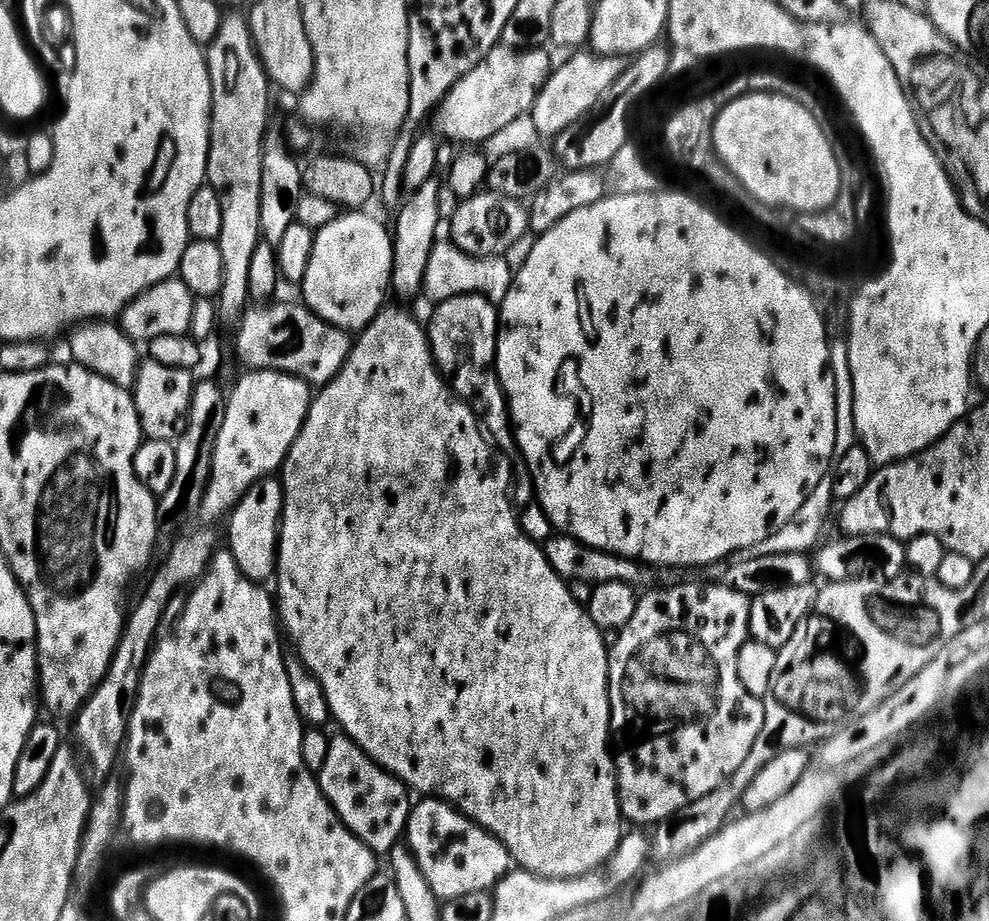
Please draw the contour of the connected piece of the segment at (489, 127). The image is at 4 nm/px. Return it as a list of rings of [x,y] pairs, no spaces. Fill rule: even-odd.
[[[498,46],[446,94],[434,113],[436,128],[445,141],[464,144],[460,146],[480,146],[483,140],[506,131],[515,120],[523,116],[525,119],[531,113],[536,95],[553,71],[554,60],[540,48],[517,50]]]

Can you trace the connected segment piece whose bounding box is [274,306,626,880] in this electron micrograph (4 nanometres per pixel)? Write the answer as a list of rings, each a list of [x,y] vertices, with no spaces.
[[[385,306],[379,314],[372,319],[372,324],[355,337],[352,352],[348,360],[342,366],[342,370],[331,382],[323,385],[315,393],[312,404],[308,407],[308,417],[294,442],[294,446],[288,452],[282,469],[282,483],[284,486],[284,518],[280,521],[280,547],[276,557],[276,575],[274,577],[275,595],[278,597],[278,620],[282,625],[285,637],[292,639],[298,655],[304,659],[304,664],[309,673],[316,677],[325,692],[325,698],[329,704],[331,719],[340,723],[343,735],[356,741],[356,745],[367,756],[375,760],[383,768],[388,769],[392,775],[398,777],[408,785],[413,793],[424,792],[425,797],[439,798],[451,802],[459,808],[464,815],[475,820],[476,823],[488,832],[492,832],[508,848],[513,861],[523,871],[533,872],[539,876],[548,876],[551,880],[569,880],[575,876],[585,876],[600,868],[616,852],[620,844],[620,838],[626,828],[622,823],[620,814],[620,796],[616,792],[616,761],[613,749],[610,747],[612,731],[612,711],[610,710],[610,694],[608,693],[608,654],[609,645],[604,645],[605,633],[591,620],[591,614],[587,607],[577,602],[572,593],[569,581],[562,577],[550,566],[543,547],[537,541],[532,540],[520,529],[517,509],[512,509],[512,500],[508,497],[508,491],[512,488],[512,464],[503,456],[503,451],[494,449],[488,445],[489,437],[482,427],[475,413],[452,391],[447,380],[440,375],[440,369],[436,367],[436,360],[432,357],[432,348],[428,345],[428,334],[423,323],[419,324],[404,308],[391,308]]]

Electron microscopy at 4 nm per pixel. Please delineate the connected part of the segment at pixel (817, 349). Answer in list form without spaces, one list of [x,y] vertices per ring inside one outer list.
[[[624,192],[621,196],[605,194],[594,206],[582,206],[582,210],[574,210],[554,226],[554,230],[546,230],[535,237],[536,245],[528,252],[524,265],[518,268],[514,276],[514,286],[506,294],[504,300],[499,301],[500,335],[496,337],[496,373],[501,386],[507,396],[507,406],[511,415],[511,427],[514,429],[515,447],[520,447],[524,460],[528,463],[528,472],[532,475],[532,484],[536,487],[535,499],[542,506],[546,518],[550,518],[553,529],[557,533],[573,536],[581,540],[586,546],[599,548],[602,552],[609,552],[615,556],[625,556],[628,560],[635,560],[645,566],[657,564],[661,570],[669,568],[700,568],[703,564],[716,564],[719,560],[727,561],[738,550],[746,550],[750,546],[758,546],[758,542],[766,542],[782,526],[802,510],[802,502],[810,498],[818,482],[829,479],[835,461],[835,435],[837,433],[837,411],[835,409],[835,379],[829,371],[831,358],[830,341],[824,337],[824,328],[818,327],[814,312],[810,310],[808,296],[800,292],[803,283],[788,284],[787,275],[779,275],[770,270],[770,265],[760,260],[747,248],[741,239],[732,236],[724,224],[717,224],[717,219],[711,207],[699,204],[689,193],[671,192]]]

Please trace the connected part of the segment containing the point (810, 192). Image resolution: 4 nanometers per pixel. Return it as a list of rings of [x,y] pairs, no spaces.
[[[765,90],[762,93],[750,93],[746,96],[738,97],[736,101],[731,101],[728,108],[720,109],[722,117],[715,126],[714,146],[722,153],[722,159],[728,160],[730,170],[740,180],[740,188],[752,191],[754,198],[763,198],[770,201],[772,208],[778,206],[788,206],[792,214],[798,212],[808,212],[804,214],[820,214],[825,210],[832,208],[835,201],[839,198],[842,189],[842,177],[840,174],[839,160],[835,156],[834,150],[831,148],[830,142],[823,133],[822,126],[819,125],[815,118],[813,109],[808,104],[799,104],[790,97],[776,95]]]

